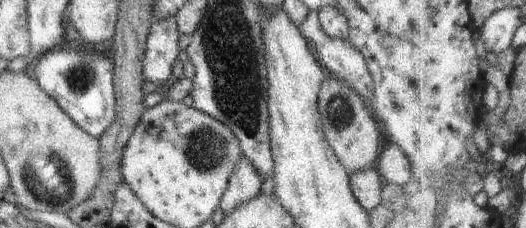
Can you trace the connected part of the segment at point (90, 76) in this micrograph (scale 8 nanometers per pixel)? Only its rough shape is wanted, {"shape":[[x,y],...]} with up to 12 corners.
{"shape":[[48,50],[32,78],[97,138],[115,118],[111,54]]}

